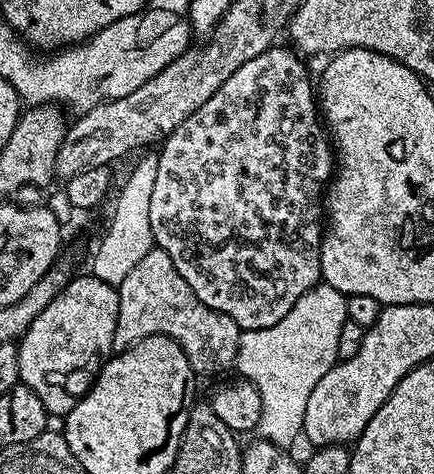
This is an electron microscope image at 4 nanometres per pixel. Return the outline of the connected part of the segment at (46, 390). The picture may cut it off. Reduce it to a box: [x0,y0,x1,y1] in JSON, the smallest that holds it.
[17,275,119,419]

